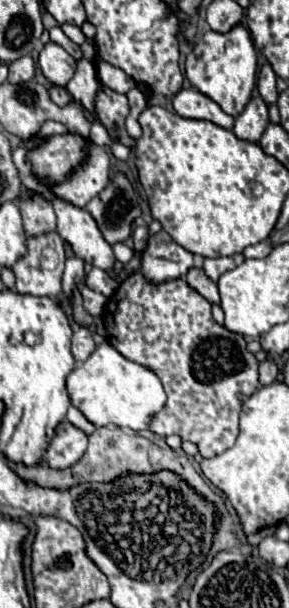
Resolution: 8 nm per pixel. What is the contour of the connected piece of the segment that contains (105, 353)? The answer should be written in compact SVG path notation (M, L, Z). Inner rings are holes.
M109 342L99 344L85 362L79 362L73 368L73 372L67 376L67 392L73 406L81 410L83 416L97 428L115 424L135 432L145 430L149 418L157 414L167 400L159 378L141 364L121 356Z

